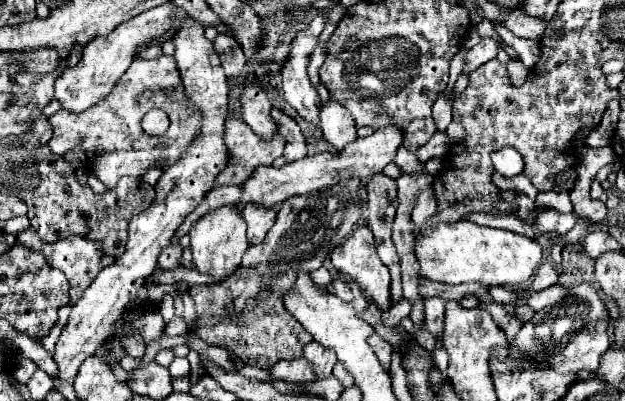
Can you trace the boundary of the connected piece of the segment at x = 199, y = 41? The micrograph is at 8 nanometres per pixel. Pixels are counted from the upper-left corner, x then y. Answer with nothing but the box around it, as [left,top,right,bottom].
[52,17,230,385]

